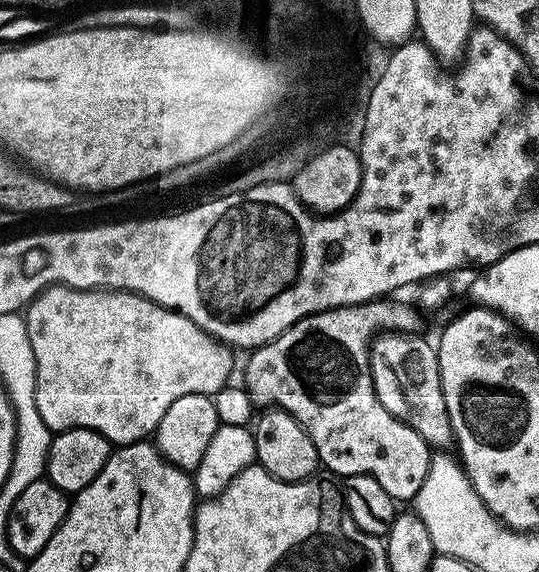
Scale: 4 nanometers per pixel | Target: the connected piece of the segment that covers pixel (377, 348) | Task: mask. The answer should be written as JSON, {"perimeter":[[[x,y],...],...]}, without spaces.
{"perimeter":[[[385,330],[372,341],[373,389],[381,405],[395,418],[414,428],[426,444],[434,449],[445,448],[448,444],[450,447],[454,443],[453,427],[443,398],[437,350],[432,343],[415,335],[412,331]]]}

